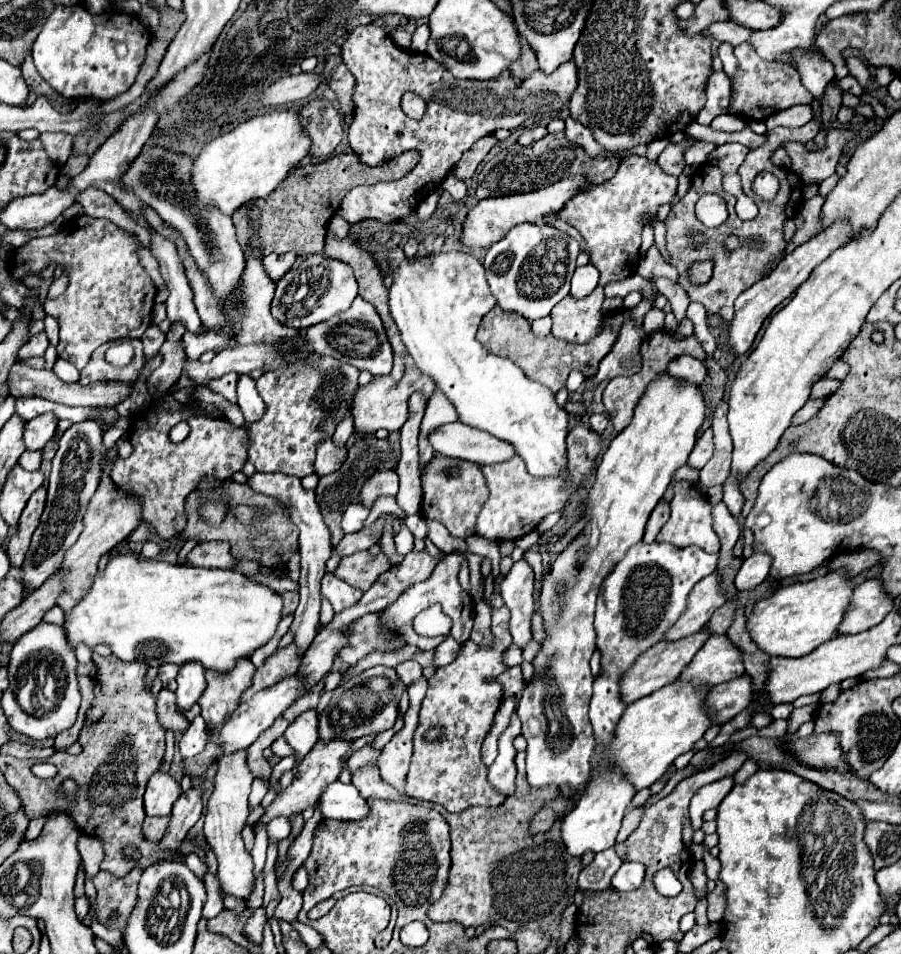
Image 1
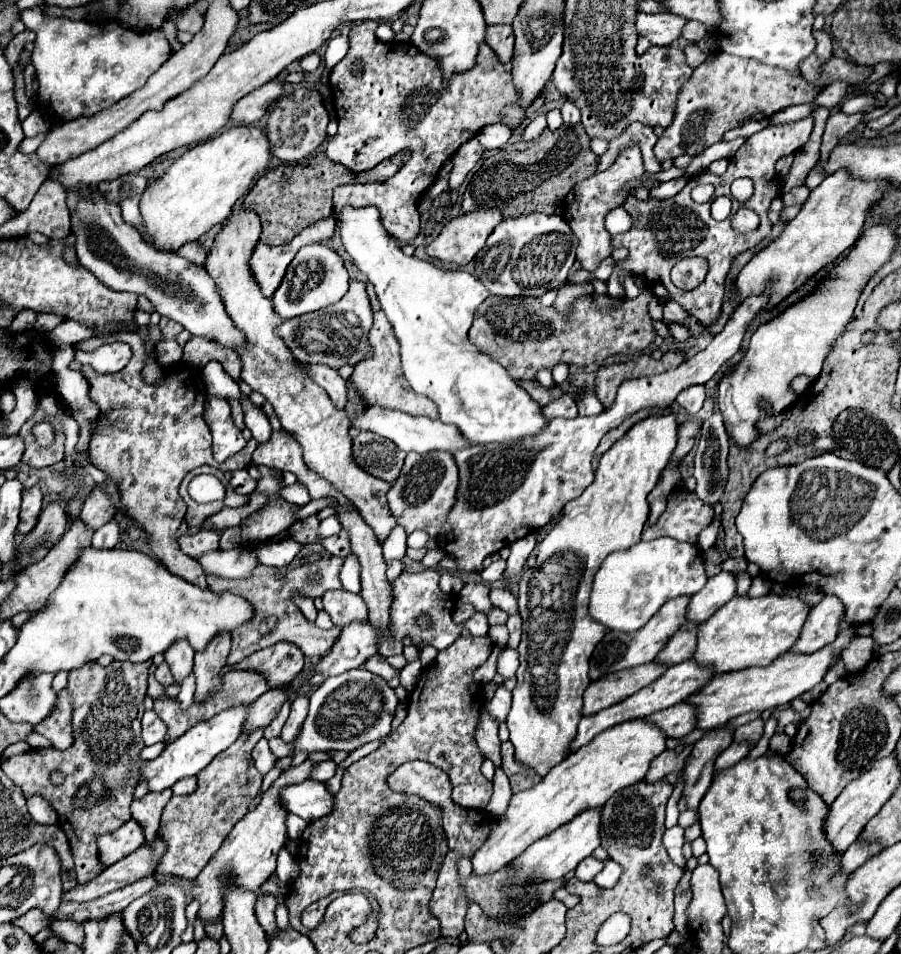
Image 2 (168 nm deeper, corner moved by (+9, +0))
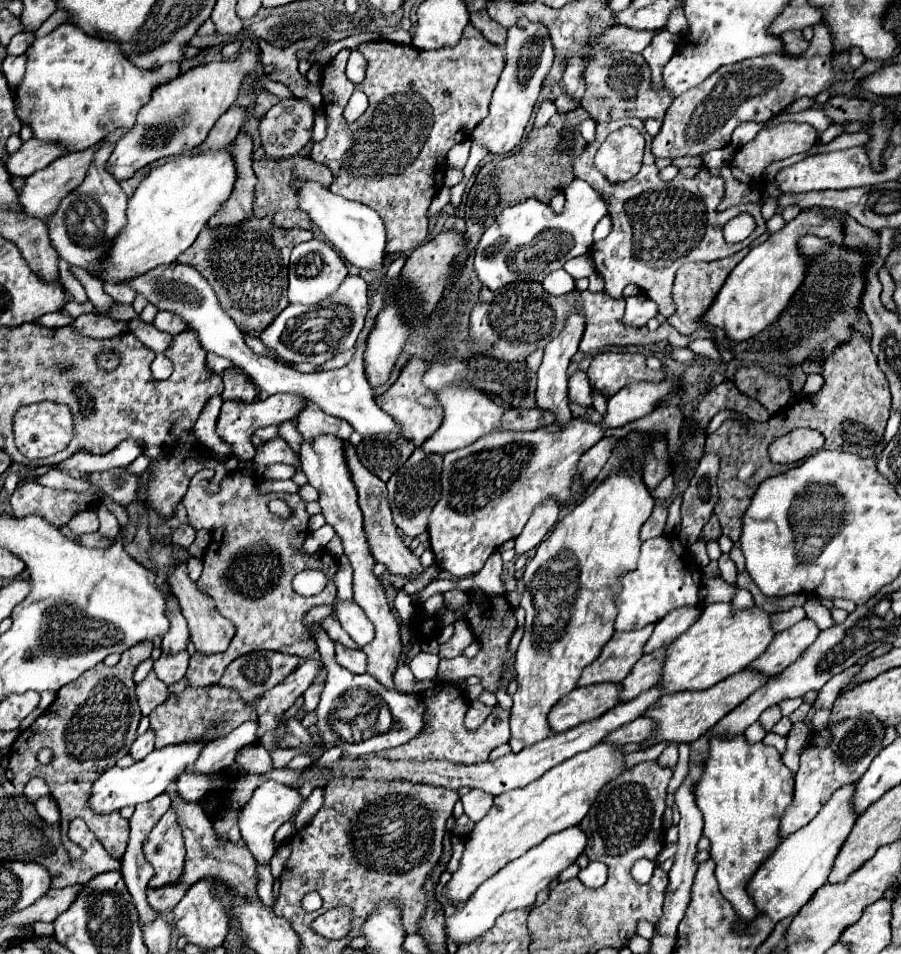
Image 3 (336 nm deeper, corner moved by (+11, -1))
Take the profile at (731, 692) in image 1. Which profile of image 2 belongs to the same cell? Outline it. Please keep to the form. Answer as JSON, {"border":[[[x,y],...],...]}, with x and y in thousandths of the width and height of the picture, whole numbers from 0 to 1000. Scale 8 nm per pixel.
{"border":[[[755,736],[750,740],[739,742],[739,744],[726,746],[724,751],[717,753],[717,757],[730,761],[741,774],[757,774],[770,765],[772,744],[768,740]]]}

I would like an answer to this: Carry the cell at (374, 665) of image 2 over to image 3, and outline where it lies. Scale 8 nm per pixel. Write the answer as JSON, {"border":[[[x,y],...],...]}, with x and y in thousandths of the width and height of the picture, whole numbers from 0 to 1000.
{"border":[[[373,674],[373,693],[375,697],[384,699],[391,705],[406,705],[408,703],[408,691],[404,689],[402,680],[384,680],[382,676]]]}

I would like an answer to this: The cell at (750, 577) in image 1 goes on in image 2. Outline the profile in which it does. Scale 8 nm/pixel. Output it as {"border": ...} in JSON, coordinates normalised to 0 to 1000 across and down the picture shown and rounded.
{"border":[[[795,602],[784,614],[770,623],[761,637],[761,652],[781,652],[786,650],[801,633],[817,625],[817,606],[815,602]]]}

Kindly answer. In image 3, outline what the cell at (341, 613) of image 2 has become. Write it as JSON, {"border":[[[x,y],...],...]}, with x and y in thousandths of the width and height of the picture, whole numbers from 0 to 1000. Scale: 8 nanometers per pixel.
{"border":[[[375,630],[373,638],[371,638],[371,647],[377,651],[380,659],[400,676],[404,678],[406,674],[413,672],[413,653],[408,651],[408,647],[404,645],[404,640],[391,630]]]}

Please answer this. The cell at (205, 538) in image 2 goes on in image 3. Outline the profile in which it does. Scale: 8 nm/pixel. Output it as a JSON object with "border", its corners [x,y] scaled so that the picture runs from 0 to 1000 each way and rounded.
{"border":[[[209,548],[202,550],[202,552],[198,552],[193,557],[193,561],[191,561],[191,569],[200,571],[200,573],[211,573],[215,569],[215,565],[218,565],[218,557]]]}

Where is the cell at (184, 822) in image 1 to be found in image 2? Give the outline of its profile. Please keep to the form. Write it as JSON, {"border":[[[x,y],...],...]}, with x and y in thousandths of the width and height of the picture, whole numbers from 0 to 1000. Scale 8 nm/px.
{"border":[[[178,878],[171,881],[171,887],[162,889],[155,887],[151,895],[144,895],[135,899],[135,904],[129,904],[127,908],[120,908],[109,916],[107,920],[98,922],[95,927],[87,927],[84,931],[69,937],[71,945],[98,945],[104,941],[111,941],[124,933],[138,931],[144,925],[155,922],[158,918],[166,918],[173,914],[173,904],[182,895],[182,883]]]}

